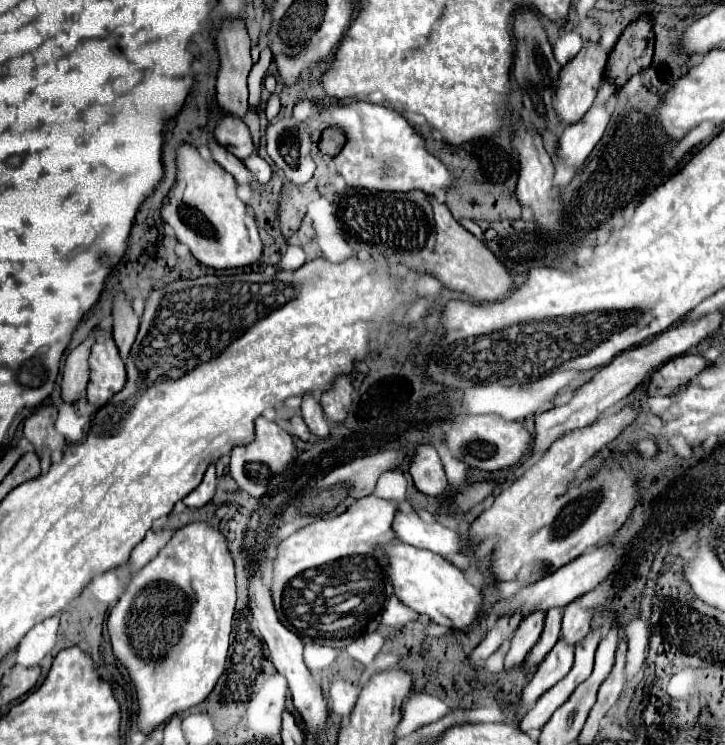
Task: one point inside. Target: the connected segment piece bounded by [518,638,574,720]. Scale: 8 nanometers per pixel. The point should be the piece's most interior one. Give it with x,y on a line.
558,661

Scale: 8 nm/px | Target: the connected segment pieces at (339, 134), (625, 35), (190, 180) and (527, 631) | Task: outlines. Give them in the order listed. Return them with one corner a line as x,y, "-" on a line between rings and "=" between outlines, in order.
326,128
322,132
322,140
320,140
320,150
322,152
326,152
330,156
336,156
342,150
344,144
346,144
346,136
340,128
=
638,16
620,36
618,44
610,52
606,76
616,86
622,86
638,74
640,70
648,68
654,54
654,32
652,32
652,18
=
184,144
178,150
178,176
176,184
170,190
164,206
162,206
162,220
174,230
176,238
190,248
194,258
214,270
226,270
226,268
244,268
252,266
262,256
262,240
258,236
256,220
248,214
246,204
236,194
236,180
214,160
204,160
196,148
=
542,610
532,612
532,614
522,618
522,622
516,630
516,636
512,640
512,646
506,654
506,662
504,662
506,668
514,668
514,666
524,662
524,658
528,656
528,652
532,650
532,646
538,642
540,634
542,634
544,618
546,618
546,614

